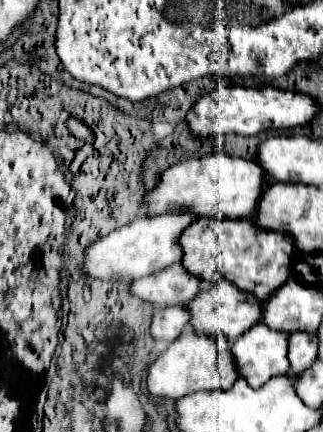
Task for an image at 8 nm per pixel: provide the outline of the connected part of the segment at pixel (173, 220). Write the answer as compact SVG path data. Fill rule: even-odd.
M176 211L176 213L162 213L162 215L140 215L132 223L112 231L110 235L98 239L86 249L84 257L84 273L98 277L98 279L120 279L120 281L134 281L138 277L146 277L158 273L178 261L182 261L182 245L180 235L184 233L192 221L194 213Z

